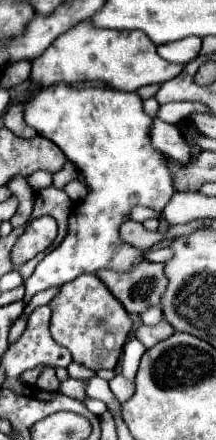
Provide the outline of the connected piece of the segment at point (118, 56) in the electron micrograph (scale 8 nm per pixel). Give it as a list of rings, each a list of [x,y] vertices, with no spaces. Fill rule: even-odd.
[[[81,22],[61,34],[39,58],[33,60],[31,80],[39,86],[55,82],[93,82],[101,80],[111,88],[135,92],[147,84],[163,84],[183,72],[185,64],[171,64],[157,54],[157,46],[139,32],[129,30],[91,30],[87,22]],[[71,76],[75,78],[71,82]]]

